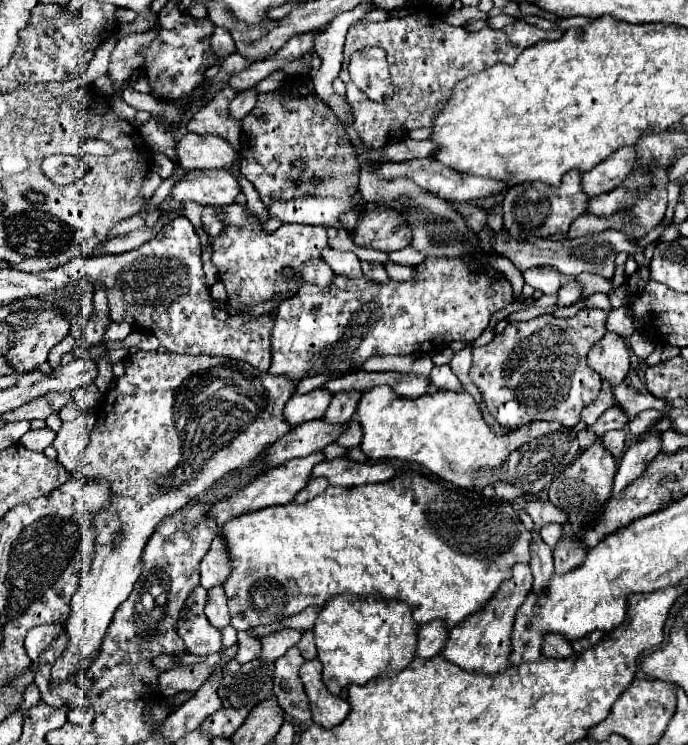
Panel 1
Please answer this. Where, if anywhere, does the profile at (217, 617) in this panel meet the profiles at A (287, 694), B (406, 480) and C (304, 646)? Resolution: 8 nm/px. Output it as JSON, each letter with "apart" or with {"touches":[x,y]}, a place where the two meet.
{"A":"apart","B":{"touches":[227,603]},"C":"apart"}

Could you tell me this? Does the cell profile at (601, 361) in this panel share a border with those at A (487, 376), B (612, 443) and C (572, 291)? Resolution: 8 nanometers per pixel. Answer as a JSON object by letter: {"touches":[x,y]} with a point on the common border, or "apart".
{"A":{"touches":[587,357]},"B":"apart","C":"apart"}

